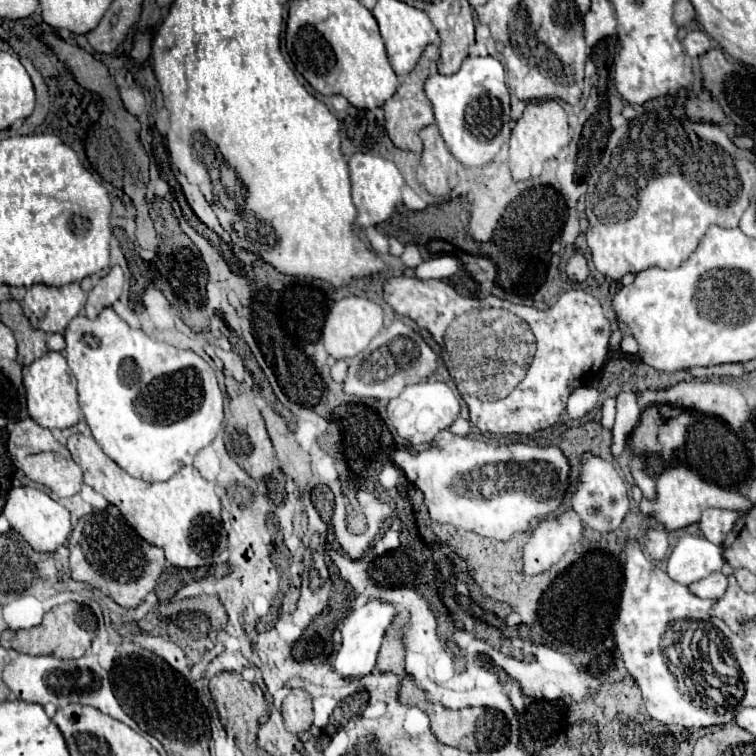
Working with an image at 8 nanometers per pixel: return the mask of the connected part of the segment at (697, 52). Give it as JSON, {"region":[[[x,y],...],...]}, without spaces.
{"region":[[[694,29],[694,31],[688,31],[682,45],[684,45],[684,51],[688,53],[688,57],[696,59],[696,57],[702,57],[710,49],[710,37],[704,31]]]}

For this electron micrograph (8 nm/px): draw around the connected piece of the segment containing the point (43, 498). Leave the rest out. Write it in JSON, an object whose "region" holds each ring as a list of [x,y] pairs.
{"region":[[[16,487],[8,493],[6,505],[4,505],[4,517],[10,521],[12,529],[16,529],[36,551],[56,551],[60,545],[66,543],[70,535],[70,513],[50,499],[44,491],[32,489],[32,487]]]}

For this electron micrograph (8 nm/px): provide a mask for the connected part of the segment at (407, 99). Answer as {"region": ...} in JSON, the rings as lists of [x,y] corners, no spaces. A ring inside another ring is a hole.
{"region":[[[420,65],[414,67],[400,83],[398,91],[392,95],[392,99],[388,99],[384,103],[384,117],[386,117],[386,131],[392,139],[392,143],[398,147],[398,149],[406,149],[406,151],[412,151],[412,153],[420,153],[422,151],[422,141],[418,137],[420,129],[426,127],[426,125],[432,125],[434,123],[434,113],[432,113],[432,103],[428,101],[428,97],[424,95],[424,81],[428,77],[428,71],[422,69]]]}

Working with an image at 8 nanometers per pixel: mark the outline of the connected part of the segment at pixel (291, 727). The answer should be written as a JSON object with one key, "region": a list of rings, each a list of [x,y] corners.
{"region":[[[292,689],[290,695],[282,701],[282,717],[288,733],[304,733],[312,725],[312,703],[310,695],[302,689]]]}

